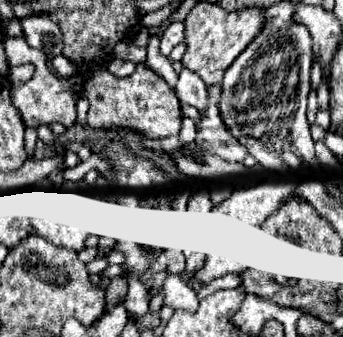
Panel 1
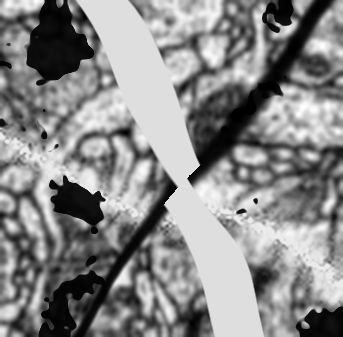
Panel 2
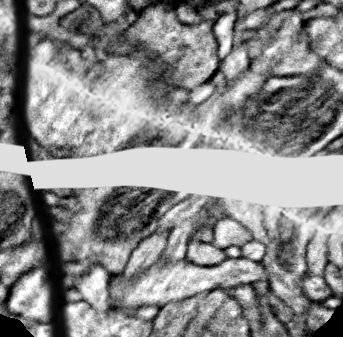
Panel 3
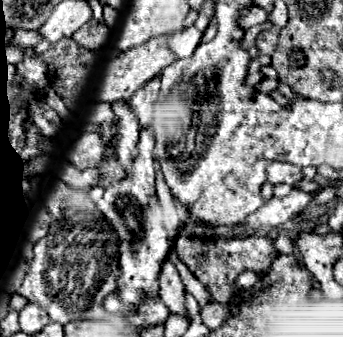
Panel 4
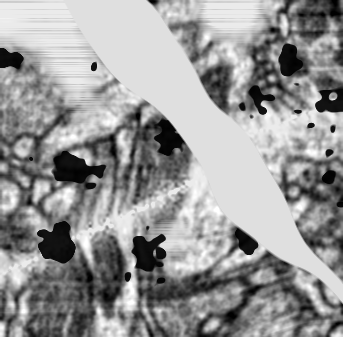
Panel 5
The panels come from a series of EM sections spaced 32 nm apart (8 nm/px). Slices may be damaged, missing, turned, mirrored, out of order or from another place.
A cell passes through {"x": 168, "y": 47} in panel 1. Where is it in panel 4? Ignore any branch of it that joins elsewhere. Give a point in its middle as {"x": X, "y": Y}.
{"x": 177, "y": 324}

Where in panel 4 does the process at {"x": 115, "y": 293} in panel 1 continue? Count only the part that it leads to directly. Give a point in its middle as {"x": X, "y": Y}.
{"x": 251, "y": 35}

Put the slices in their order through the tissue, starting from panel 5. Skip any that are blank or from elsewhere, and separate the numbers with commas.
5, 4, 2, 3, 1

